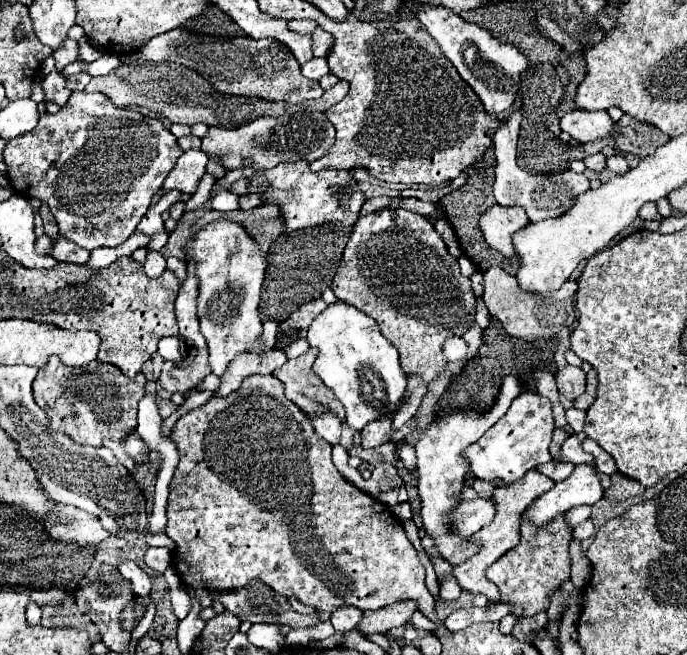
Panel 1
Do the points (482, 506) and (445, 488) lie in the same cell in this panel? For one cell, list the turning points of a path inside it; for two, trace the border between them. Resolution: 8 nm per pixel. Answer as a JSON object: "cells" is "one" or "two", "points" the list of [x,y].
{"cells":"two","points":[[462,500],[462,503],[451,515],[451,525],[453,530],[462,536],[472,537]]}

